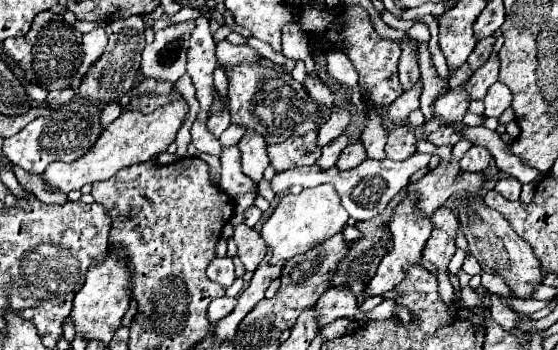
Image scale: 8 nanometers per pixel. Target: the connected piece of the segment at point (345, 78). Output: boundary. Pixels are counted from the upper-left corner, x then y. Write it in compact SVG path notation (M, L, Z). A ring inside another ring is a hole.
M330 49L326 55L327 71L328 73L339 82L345 82L353 91L351 102L357 110L364 111L365 105L360 100L361 94L359 92L358 80L359 76L348 59L347 55L338 49Z

